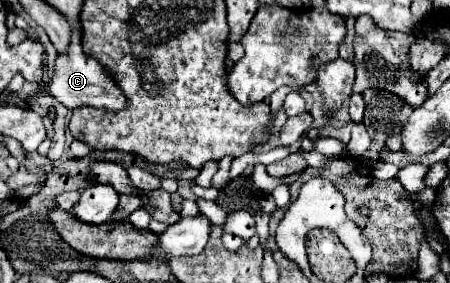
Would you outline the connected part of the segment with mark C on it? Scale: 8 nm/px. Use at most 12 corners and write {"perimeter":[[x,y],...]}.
{"perimeter":[[77,31],[47,89],[67,109],[129,105]]}

